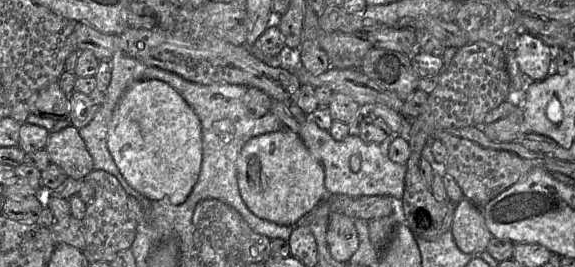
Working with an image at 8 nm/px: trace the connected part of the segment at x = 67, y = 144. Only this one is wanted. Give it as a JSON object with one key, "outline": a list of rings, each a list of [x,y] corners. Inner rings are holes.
{"outline":[[[75,126],[49,132],[45,150],[51,163],[58,165],[68,177],[82,180],[94,170],[92,156]]]}

